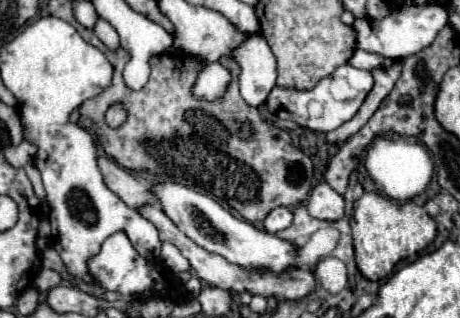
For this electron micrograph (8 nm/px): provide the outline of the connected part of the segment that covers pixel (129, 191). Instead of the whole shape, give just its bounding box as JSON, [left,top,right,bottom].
[97,157,155,207]

